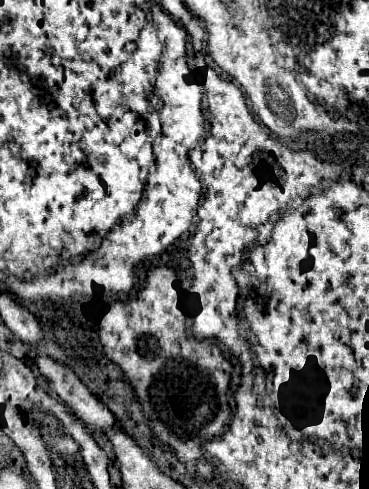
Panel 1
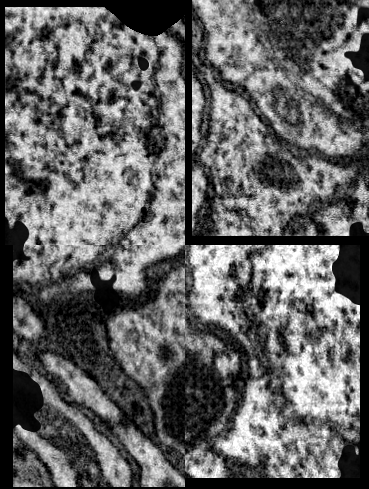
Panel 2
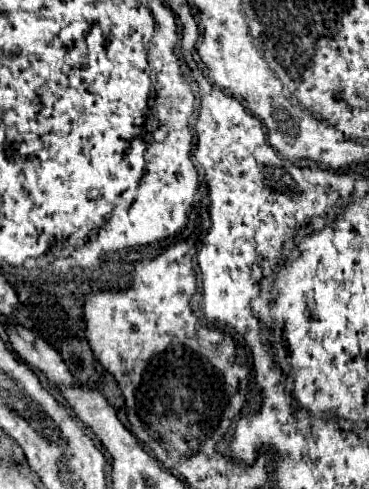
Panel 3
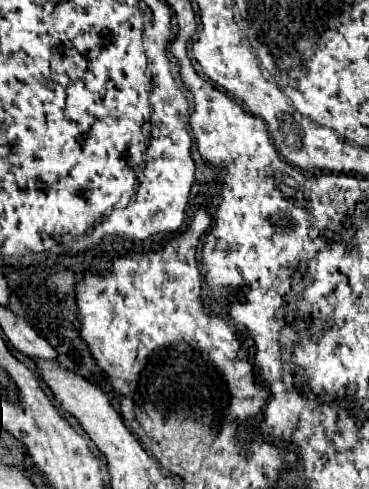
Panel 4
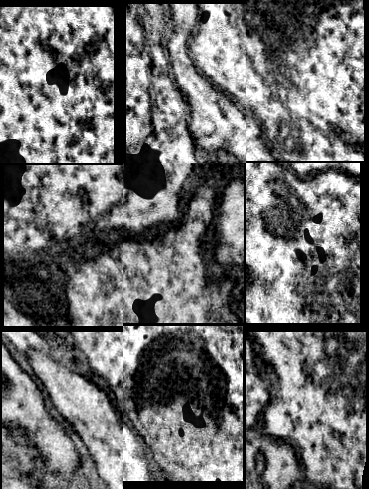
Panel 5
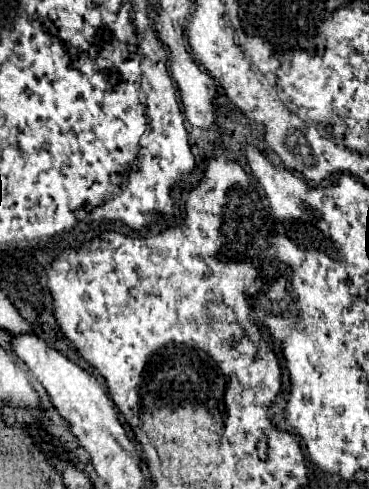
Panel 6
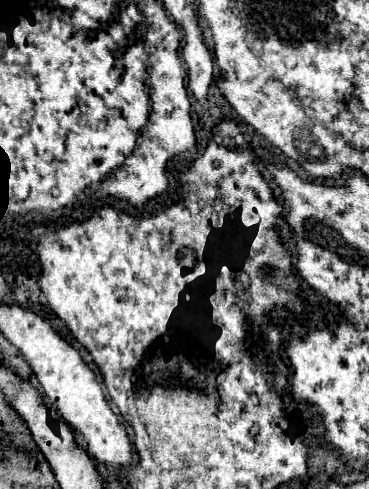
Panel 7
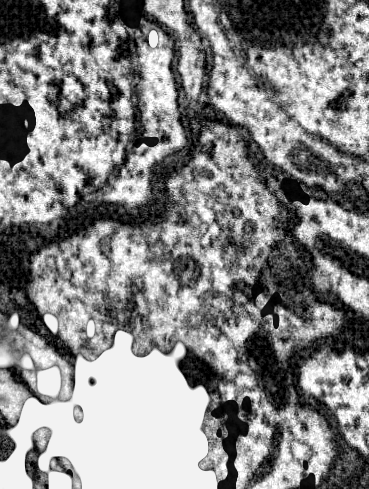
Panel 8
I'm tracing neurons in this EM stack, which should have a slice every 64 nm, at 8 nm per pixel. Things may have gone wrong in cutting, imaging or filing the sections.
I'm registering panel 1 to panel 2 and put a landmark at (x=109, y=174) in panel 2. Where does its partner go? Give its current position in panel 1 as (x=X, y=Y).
(x=104, y=154)

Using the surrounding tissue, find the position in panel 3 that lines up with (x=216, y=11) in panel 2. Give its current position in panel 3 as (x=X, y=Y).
(x=215, y=11)

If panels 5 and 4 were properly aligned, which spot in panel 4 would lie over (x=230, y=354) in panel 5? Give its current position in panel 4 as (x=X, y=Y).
(x=233, y=363)

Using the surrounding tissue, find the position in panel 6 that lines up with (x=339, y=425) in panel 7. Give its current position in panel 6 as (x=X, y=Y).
(x=345, y=432)

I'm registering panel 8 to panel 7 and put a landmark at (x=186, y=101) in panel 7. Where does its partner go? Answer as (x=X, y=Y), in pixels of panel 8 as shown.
(x=179, y=115)

